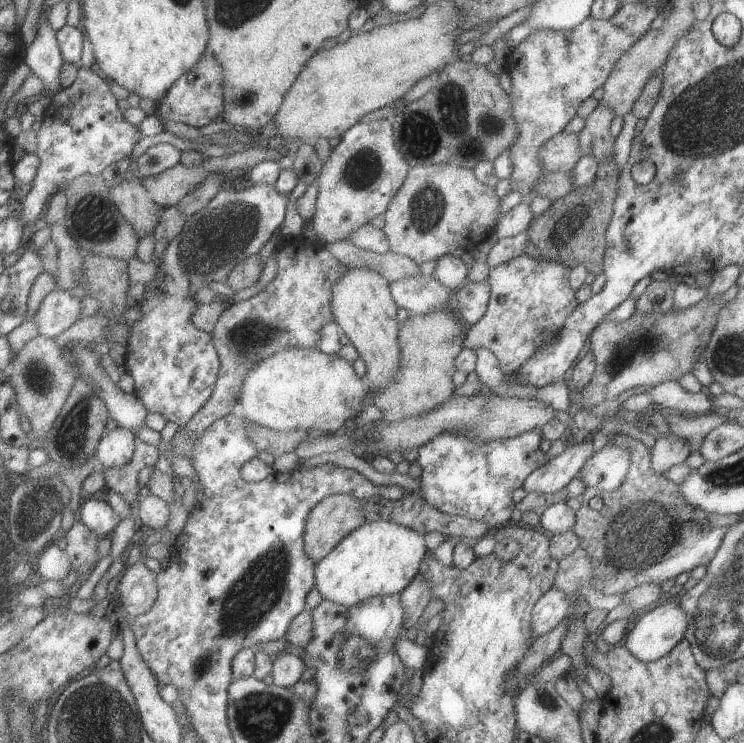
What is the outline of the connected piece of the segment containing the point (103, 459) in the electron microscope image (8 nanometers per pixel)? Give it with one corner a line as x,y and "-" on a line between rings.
116,426
112,431
100,440
98,449
96,452
97,462
101,462
105,468
121,468
125,464
130,463
134,458
136,448
138,446
138,439
129,428
123,428
122,426

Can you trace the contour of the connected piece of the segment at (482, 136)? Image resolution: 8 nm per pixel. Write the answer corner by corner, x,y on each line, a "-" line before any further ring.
460,59
446,66
434,78
433,87
420,99
405,105
393,119
394,139
399,152
406,156
410,168
450,164
474,169
483,161
493,162
499,154
507,150
516,139
516,122
512,115
510,97
501,89
498,75
491,73
486,65
469,63

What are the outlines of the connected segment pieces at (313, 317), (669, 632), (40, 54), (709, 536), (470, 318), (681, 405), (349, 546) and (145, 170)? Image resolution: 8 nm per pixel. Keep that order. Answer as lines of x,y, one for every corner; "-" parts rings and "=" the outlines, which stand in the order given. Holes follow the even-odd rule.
295,236
285,240
284,245
272,254
278,260
278,273
276,277
255,296
244,301
229,302
226,310
212,332
215,348
218,348
222,360
218,382
214,386
214,394
191,422
183,429
195,431
198,435
204,433
216,420
233,412
233,406
240,402
240,394
247,375
258,363
267,357
272,357
279,351
307,347
315,349
322,341
322,330
327,323
336,320
333,310
333,287
350,271
327,246
319,241
=
665,597
651,609
642,611
639,620
628,630
621,644
638,661
648,663
669,652
684,637
685,630
689,630
689,614
685,614
679,604
676,605
=
52,7
45,9
37,23
36,37
25,50
25,63
31,71
40,76
46,84
46,94
52,98
63,90
61,82
62,68
67,63
58,39
58,32
49,22
=
619,433
611,436
611,438
608,439
607,445
609,444
624,448
628,452
630,463
626,475
621,481
621,484
618,484
611,491
598,491
597,489
593,489
592,487
586,487
585,490
581,493
580,507
578,508
578,510
574,510
575,522
573,523
573,526
571,528
572,531
575,533
575,536
577,537
578,546
581,547
589,557
592,572
592,577
589,584
591,588
597,590
597,592
601,592
601,594
623,594
624,592
627,592
631,587
636,587
645,583
655,583
659,585
661,582
667,580
668,578
675,578
675,576
677,576
677,574
681,574
681,572
689,573
692,568
695,568
695,566
699,564
701,564
701,566
706,566
706,564
711,560
711,557
715,554
717,548
719,548
722,536
725,534
726,528
728,526
719,528
710,528
709,526
707,526
703,529
701,528
700,524
692,521
691,508
689,504
687,504
685,500
683,500
683,497
679,494
678,484
665,479
662,474
658,475
652,469
652,466
650,464
650,452
646,448
644,448
644,444
641,443
641,441
631,438
629,437
629,435
623,435
-
592,496
599,496
599,498
601,498
602,500
602,506
598,511
591,509
589,507
589,504
587,503
589,498
591,498
=
468,281
455,292
454,308
467,327
474,325
485,314
490,286
488,281
=
676,380
657,383
645,393
651,398
651,406
665,412
694,416
714,410
712,398
705,390
698,393
686,391
=
367,521
357,530
347,535
335,550
329,553
316,567
316,588
322,598
354,607
367,599
391,596
403,592
413,579
421,572
423,561
428,555
429,548
426,538
420,532
408,526
393,521
=
157,143
149,147
138,159
138,173
145,177
155,176
181,163
182,150
173,144

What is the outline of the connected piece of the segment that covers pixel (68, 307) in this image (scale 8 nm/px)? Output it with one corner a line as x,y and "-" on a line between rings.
65,289
53,290
41,301
37,320
41,335
60,337
81,319
83,312
82,296
73,296

